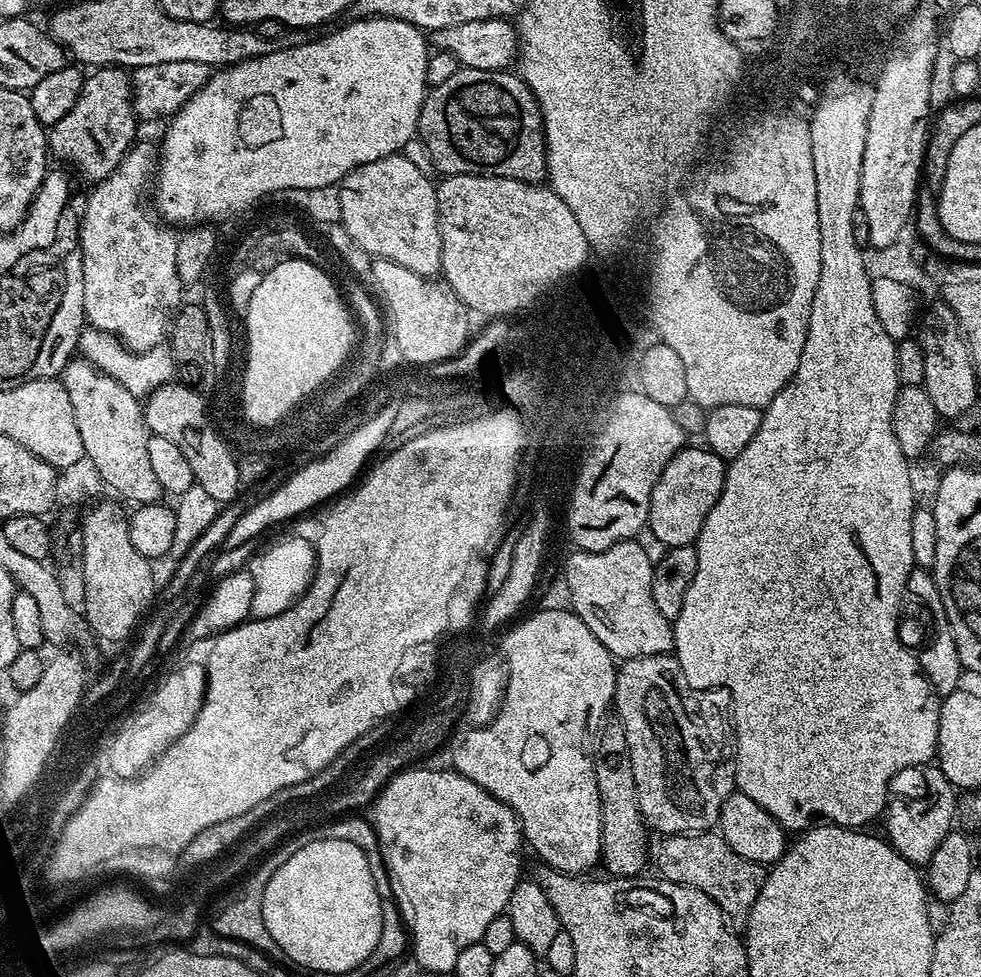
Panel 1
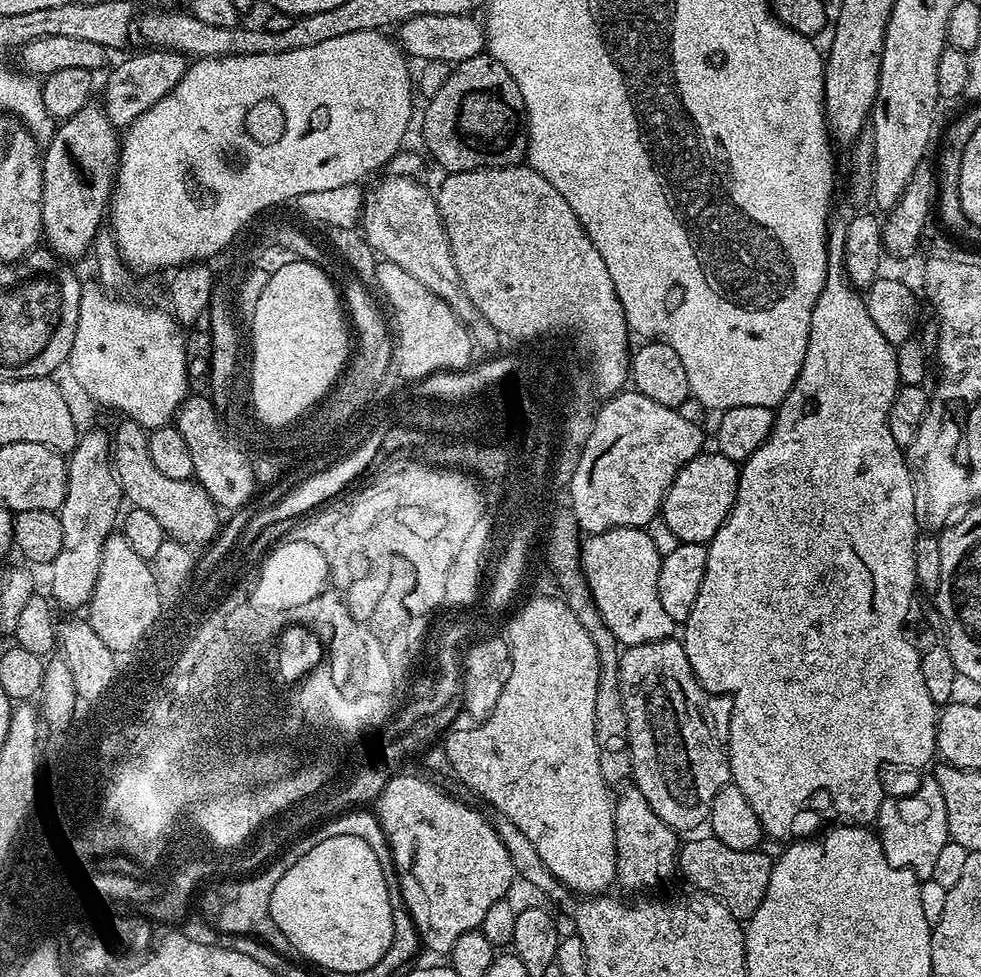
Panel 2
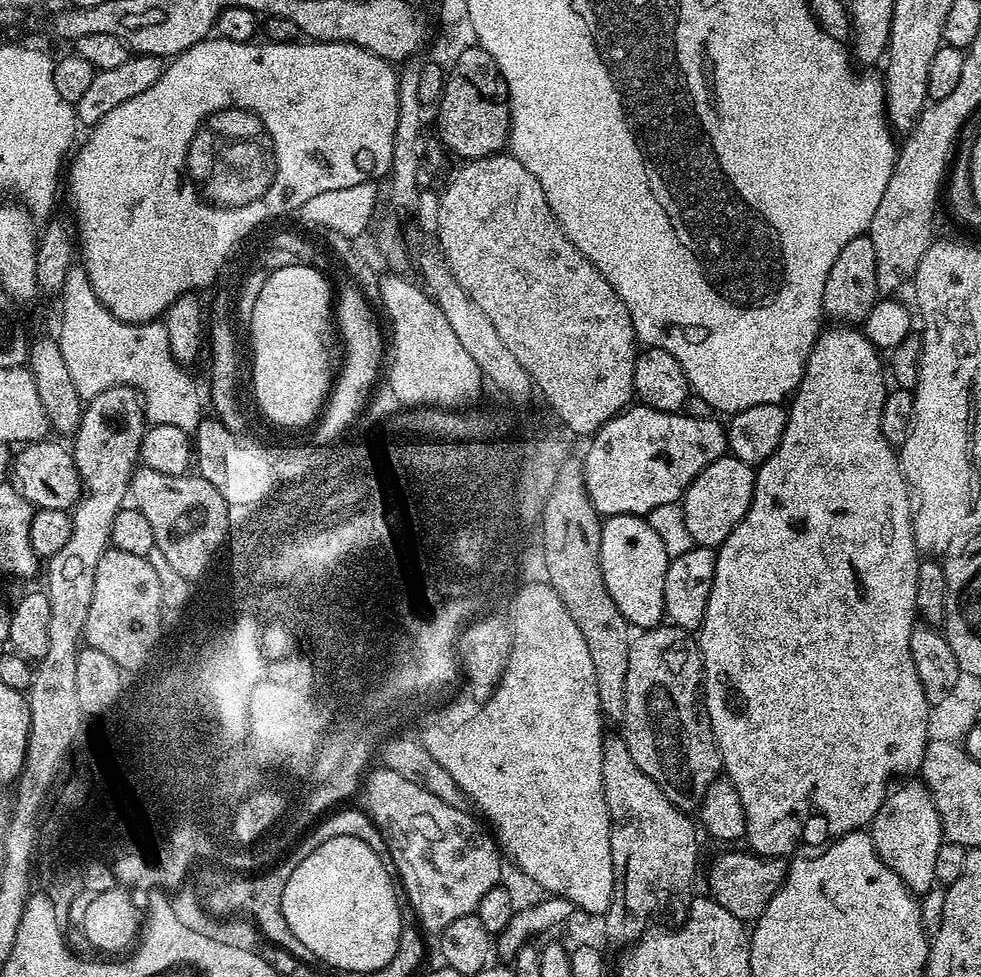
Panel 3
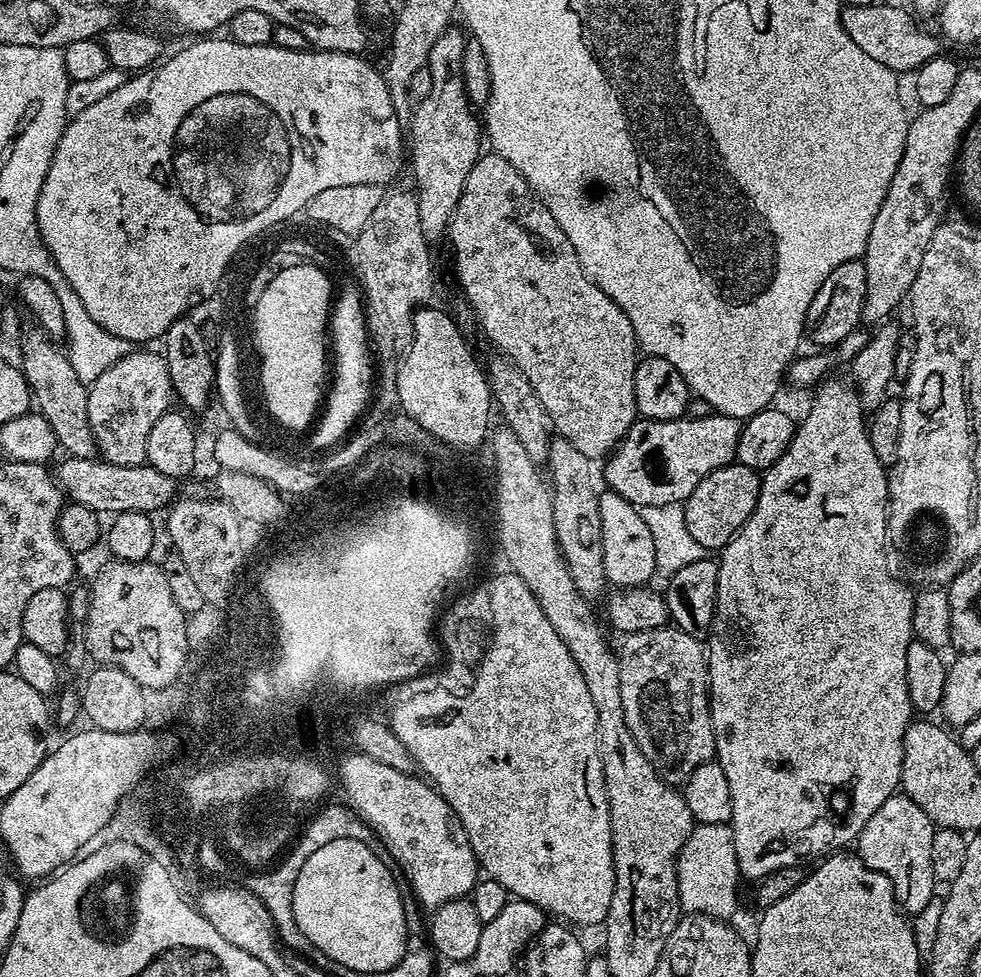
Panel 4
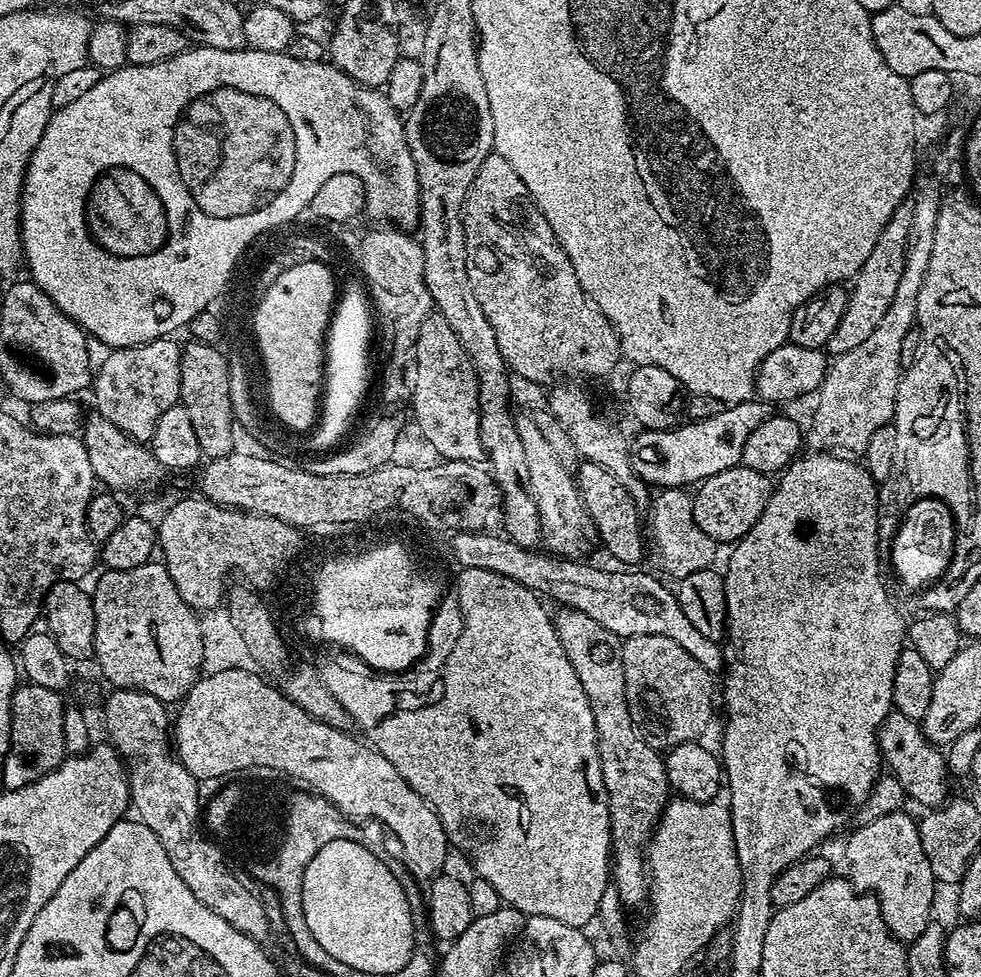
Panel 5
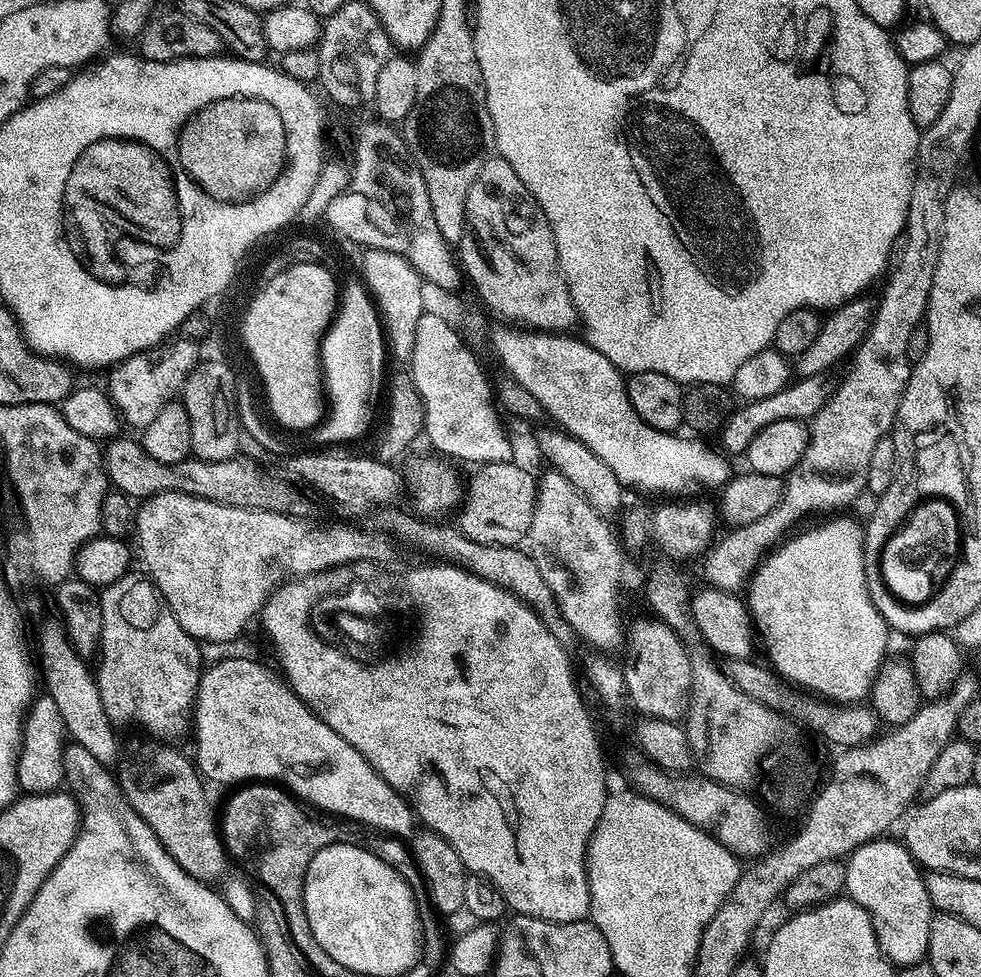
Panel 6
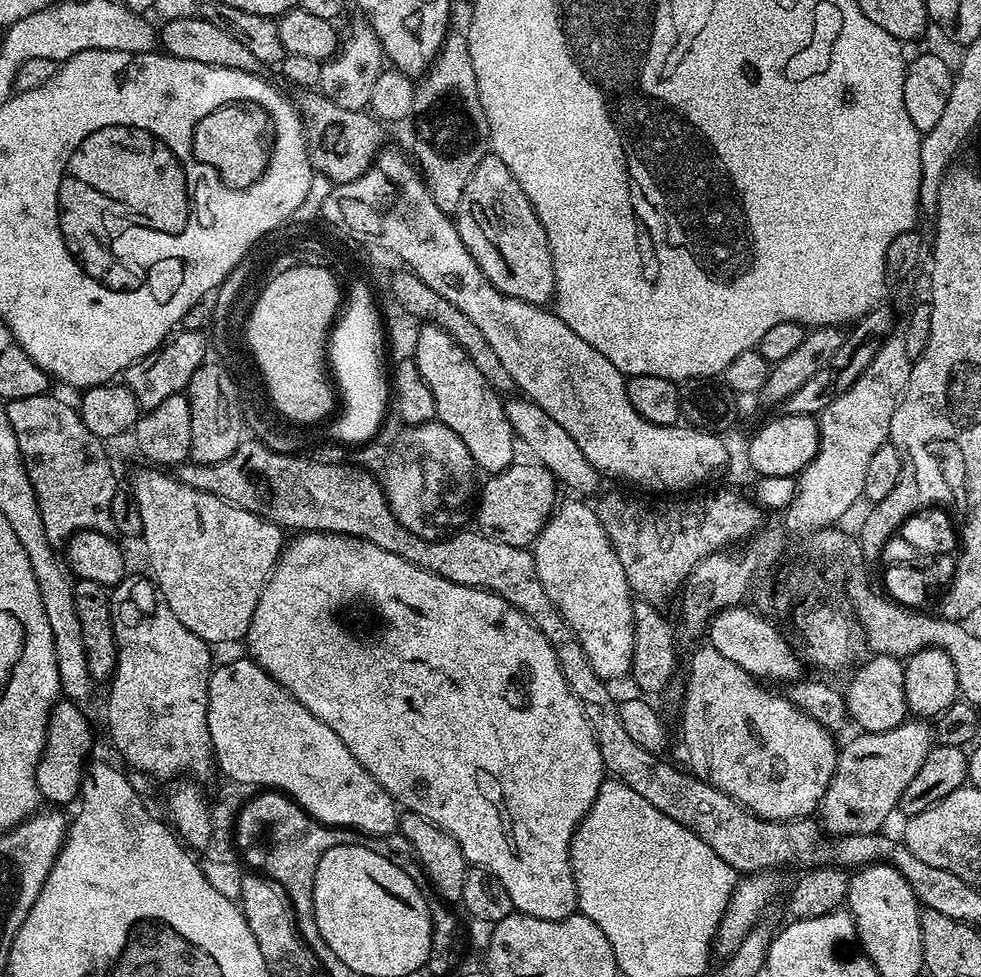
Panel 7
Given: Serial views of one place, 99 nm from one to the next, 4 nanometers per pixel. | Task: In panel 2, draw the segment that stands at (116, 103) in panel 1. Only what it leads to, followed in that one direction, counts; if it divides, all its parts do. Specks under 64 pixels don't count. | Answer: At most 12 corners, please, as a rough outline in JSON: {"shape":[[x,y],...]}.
{"shape":[[100,102],[59,121],[42,152],[42,240],[93,247],[121,143]]}

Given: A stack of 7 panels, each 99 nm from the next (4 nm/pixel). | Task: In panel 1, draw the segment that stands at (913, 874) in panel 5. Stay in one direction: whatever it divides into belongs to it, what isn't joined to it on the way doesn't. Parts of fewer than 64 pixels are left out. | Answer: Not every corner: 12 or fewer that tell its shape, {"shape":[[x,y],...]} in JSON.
{"shape":[[938,766],[924,793],[889,799],[886,839],[917,866],[958,820],[958,792]]}

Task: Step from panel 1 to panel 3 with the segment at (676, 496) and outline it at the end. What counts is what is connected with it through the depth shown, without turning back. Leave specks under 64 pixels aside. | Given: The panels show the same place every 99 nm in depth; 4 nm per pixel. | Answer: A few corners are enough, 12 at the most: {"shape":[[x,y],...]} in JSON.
{"shape":[[719,456],[684,491],[694,545],[719,549],[750,510],[756,473]]}

